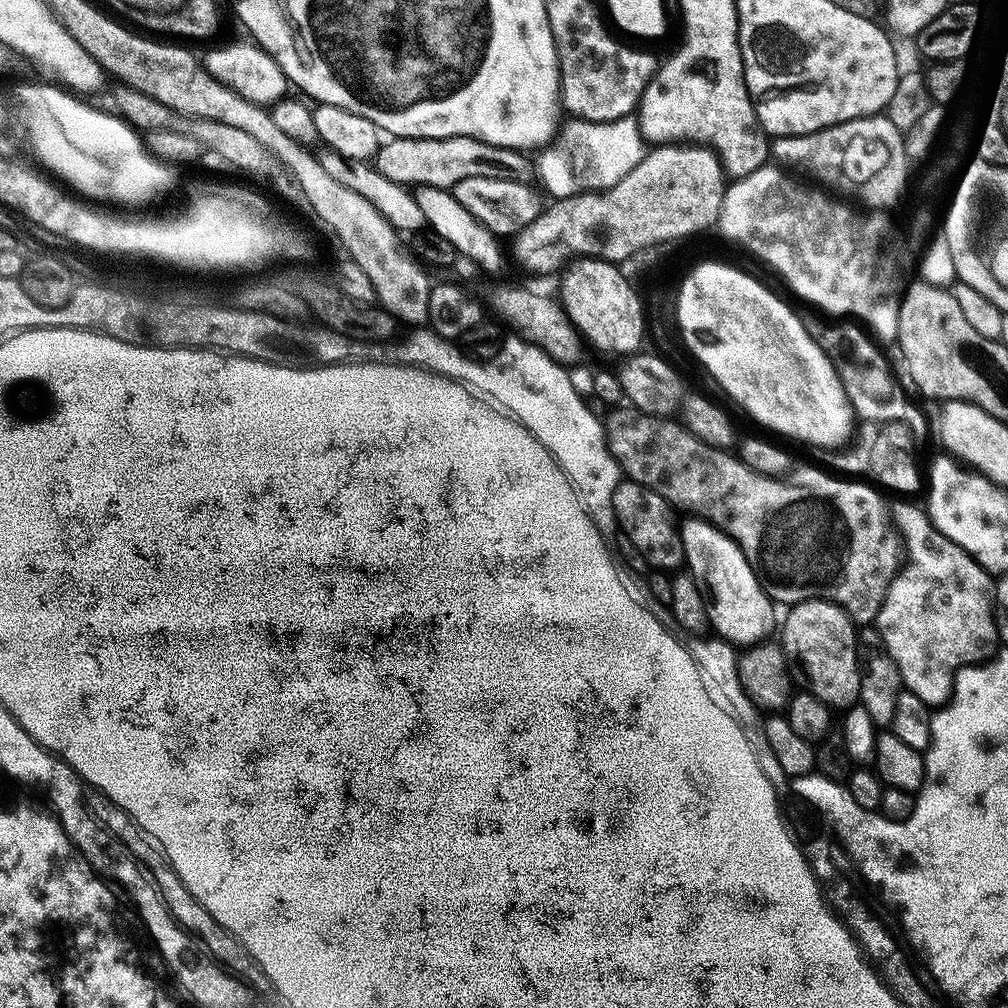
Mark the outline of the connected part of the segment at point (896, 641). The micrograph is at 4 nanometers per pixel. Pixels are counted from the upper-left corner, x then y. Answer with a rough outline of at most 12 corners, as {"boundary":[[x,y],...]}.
{"boundary":[[916,504],[874,626],[905,689],[947,704],[1000,640],[994,580]]}

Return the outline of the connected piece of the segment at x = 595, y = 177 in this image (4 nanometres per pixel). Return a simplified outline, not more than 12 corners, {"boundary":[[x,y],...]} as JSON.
{"boundary":[[635,117],[575,118],[562,142],[587,191],[616,185],[644,157]]}

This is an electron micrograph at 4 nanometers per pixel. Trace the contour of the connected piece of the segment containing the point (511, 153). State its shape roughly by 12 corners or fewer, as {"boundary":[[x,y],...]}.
{"boundary":[[469,136],[381,143],[390,182],[451,190],[462,178],[527,181],[523,151]]}

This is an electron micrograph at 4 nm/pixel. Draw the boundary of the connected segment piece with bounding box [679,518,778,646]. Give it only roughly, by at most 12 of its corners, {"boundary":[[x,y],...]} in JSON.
{"boundary":[[709,520],[679,525],[711,631],[767,641],[774,601],[736,541]]}

